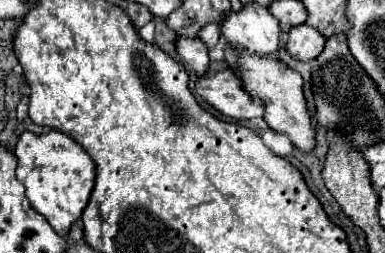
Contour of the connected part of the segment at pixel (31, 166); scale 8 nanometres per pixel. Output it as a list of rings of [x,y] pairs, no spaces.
[[[24,131],[16,145],[16,177],[26,187],[30,205],[52,225],[52,229],[66,237],[70,227],[80,219],[88,197],[94,189],[94,163],[84,149],[60,131],[34,135]]]

